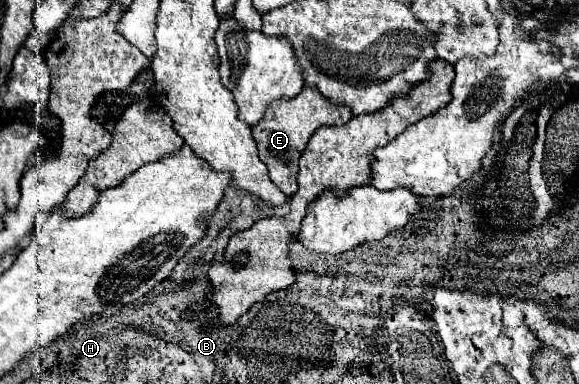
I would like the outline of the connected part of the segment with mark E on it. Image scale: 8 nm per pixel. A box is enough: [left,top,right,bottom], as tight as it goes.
[251,87,351,195]

